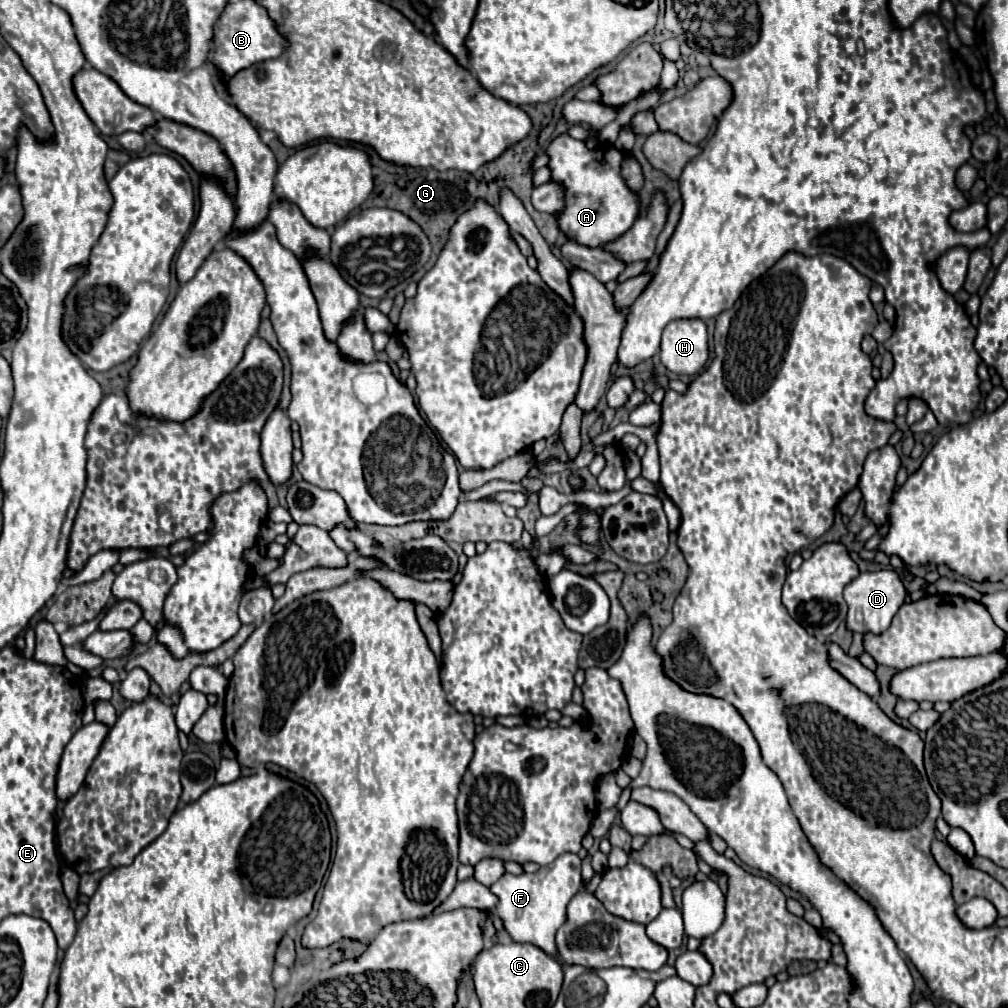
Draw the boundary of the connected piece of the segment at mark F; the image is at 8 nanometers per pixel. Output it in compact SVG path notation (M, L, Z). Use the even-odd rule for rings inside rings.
M566 852L558 856L558 860L554 860L552 864L542 866L534 874L522 872L520 876L514 876L506 872L498 882L490 886L490 892L498 898L496 914L502 920L504 930L512 936L512 940L534 944L546 954L554 956L554 934L566 922L566 904L580 890L580 886L580 856Z

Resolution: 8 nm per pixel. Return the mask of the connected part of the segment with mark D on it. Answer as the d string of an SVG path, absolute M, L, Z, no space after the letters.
M886 568L886 570L876 570L876 572L862 572L860 576L856 576L844 590L844 598L848 602L848 618L846 624L850 630L854 632L874 632L880 634L884 632L894 614L898 612L898 608L902 606L904 598L906 598L906 590L904 590L904 582L898 570L894 568Z

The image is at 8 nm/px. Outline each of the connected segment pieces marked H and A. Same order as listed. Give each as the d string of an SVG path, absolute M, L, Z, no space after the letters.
M698 318L672 320L662 332L660 362L676 374L694 376L708 360L706 324Z
M568 132L556 136L546 146L546 154L552 176L550 180L564 188L564 210L554 216L560 232L564 232L568 240L588 248L598 248L610 240L618 240L622 232L628 232L634 226L634 220L640 216L638 194L622 176L622 164L628 154L610 144L590 150L586 142L574 140Z

